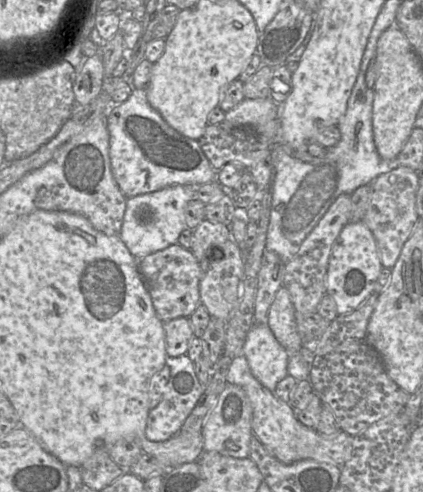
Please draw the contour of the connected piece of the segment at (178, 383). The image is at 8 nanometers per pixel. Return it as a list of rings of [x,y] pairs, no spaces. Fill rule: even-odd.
[[[187,354],[167,357],[166,365],[170,368],[170,379],[160,403],[150,409],[147,418],[145,436],[153,442],[166,441],[178,434],[203,393],[204,385],[200,383],[196,375],[194,361]]]

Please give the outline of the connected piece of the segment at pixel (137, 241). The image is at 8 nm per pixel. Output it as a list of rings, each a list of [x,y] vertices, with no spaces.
[[[173,185],[127,198],[119,236],[129,252],[136,259],[142,259],[178,243],[181,232],[187,228],[185,209],[193,198],[195,198],[195,186],[191,185]]]

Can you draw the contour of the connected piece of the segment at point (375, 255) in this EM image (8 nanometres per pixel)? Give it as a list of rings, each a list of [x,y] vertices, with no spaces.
[[[362,221],[347,223],[334,242],[327,270],[327,293],[336,303],[338,315],[357,309],[374,292],[382,269],[379,249],[372,231]]]

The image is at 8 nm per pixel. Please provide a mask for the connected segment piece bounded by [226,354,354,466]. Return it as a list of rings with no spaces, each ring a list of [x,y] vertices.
[[[244,355],[235,357],[229,367],[227,383],[242,387],[253,408],[252,430],[266,449],[276,459],[284,464],[312,459],[335,466],[342,466],[348,459],[354,437],[344,431],[339,434],[324,436],[317,430],[303,425],[296,416],[293,407],[281,399],[274,392],[263,386],[252,374],[248,361]]]

